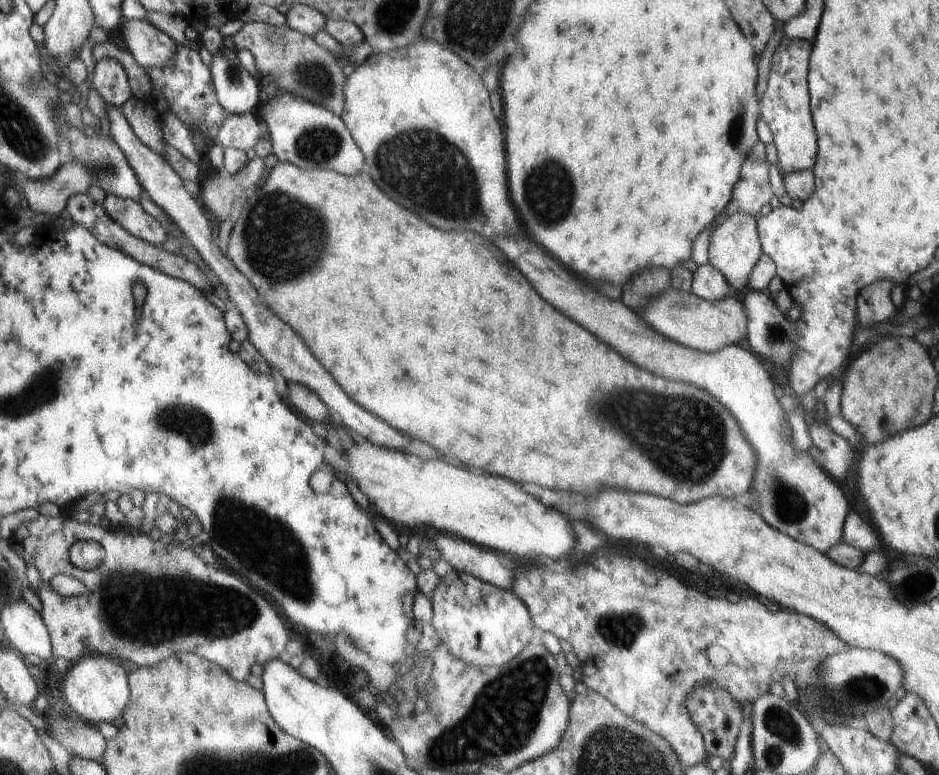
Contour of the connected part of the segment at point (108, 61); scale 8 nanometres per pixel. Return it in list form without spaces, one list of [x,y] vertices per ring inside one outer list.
[[[104,57],[95,64],[92,87],[99,92],[99,96],[104,102],[115,107],[121,107],[128,99],[134,98],[130,91],[130,84],[128,83],[128,77],[126,76],[124,67],[119,61],[111,57]]]

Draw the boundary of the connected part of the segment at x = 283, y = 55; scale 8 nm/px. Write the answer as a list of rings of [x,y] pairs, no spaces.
[[[244,23],[242,29],[232,36],[230,43],[235,50],[250,50],[260,74],[272,75],[278,91],[286,91],[300,96],[314,104],[319,104],[339,117],[344,108],[343,86],[346,80],[342,69],[346,60],[338,59],[328,49],[319,46],[314,38],[284,26],[266,23]]]

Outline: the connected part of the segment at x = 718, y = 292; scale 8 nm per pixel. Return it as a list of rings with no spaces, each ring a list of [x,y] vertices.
[[[700,265],[693,273],[690,292],[701,299],[714,302],[728,297],[730,284],[713,266]]]

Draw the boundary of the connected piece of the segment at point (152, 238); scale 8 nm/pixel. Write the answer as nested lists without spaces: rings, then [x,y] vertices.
[[[110,193],[102,206],[108,216],[132,236],[156,246],[161,246],[167,240],[167,232],[162,229],[162,225],[146,213],[138,201]]]

